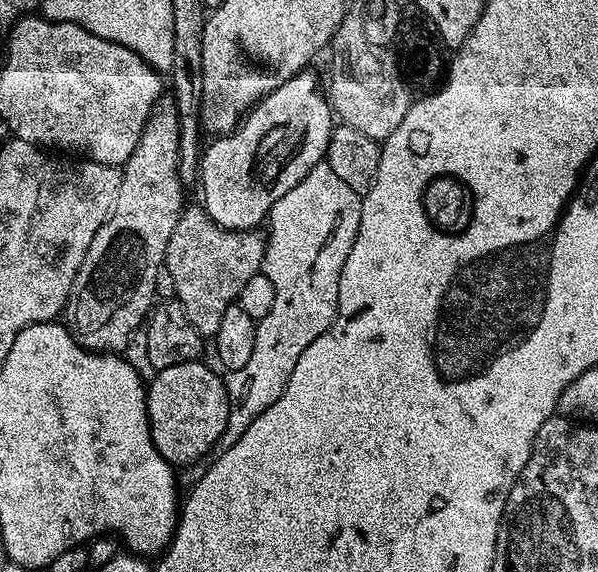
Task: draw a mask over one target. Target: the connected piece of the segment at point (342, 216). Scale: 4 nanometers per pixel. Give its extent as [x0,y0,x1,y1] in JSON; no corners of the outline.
[219,160,362,450]

